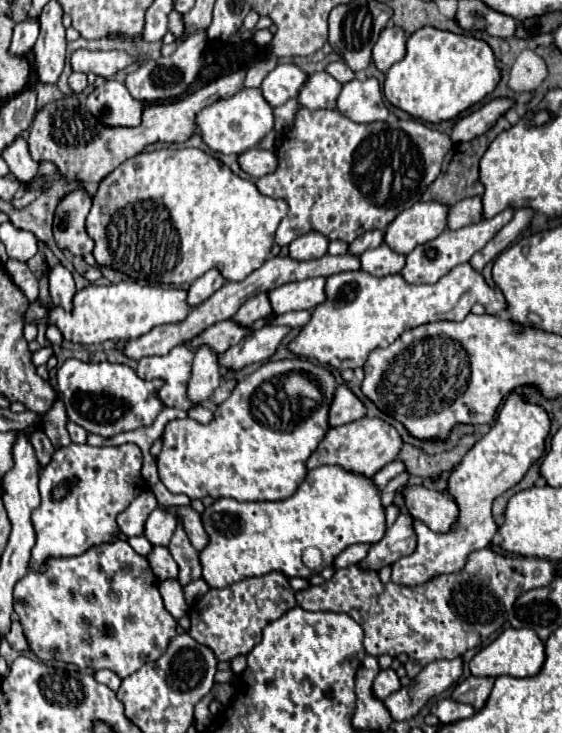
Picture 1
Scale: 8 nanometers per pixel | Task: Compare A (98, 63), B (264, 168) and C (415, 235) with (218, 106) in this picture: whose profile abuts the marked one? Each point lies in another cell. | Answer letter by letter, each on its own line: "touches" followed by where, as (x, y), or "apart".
A: apart
B: touches (247, 149)
C: apart

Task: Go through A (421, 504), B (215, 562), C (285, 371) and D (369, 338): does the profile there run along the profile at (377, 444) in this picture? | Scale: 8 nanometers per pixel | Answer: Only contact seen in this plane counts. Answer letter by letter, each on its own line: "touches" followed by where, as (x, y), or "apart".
A: apart
B: touches (342, 467)
C: touches (315, 449)
D: apart

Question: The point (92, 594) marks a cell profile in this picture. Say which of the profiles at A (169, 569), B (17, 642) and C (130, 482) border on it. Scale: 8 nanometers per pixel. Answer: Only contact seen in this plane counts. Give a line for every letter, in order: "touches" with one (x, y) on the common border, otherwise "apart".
A: touches (151, 569)
B: touches (23, 634)
C: touches (69, 557)

